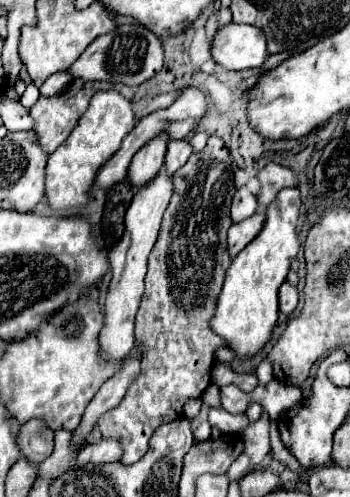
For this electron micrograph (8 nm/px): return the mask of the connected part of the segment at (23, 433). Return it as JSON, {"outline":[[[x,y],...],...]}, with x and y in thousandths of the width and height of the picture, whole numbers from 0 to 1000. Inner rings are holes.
{"outline":[[[109,843],[69,851],[46,883],[63,907],[63,920],[80,924],[86,932],[120,932],[154,903],[154,867]],[[80,879],[86,879],[86,895],[80,895]]]}

